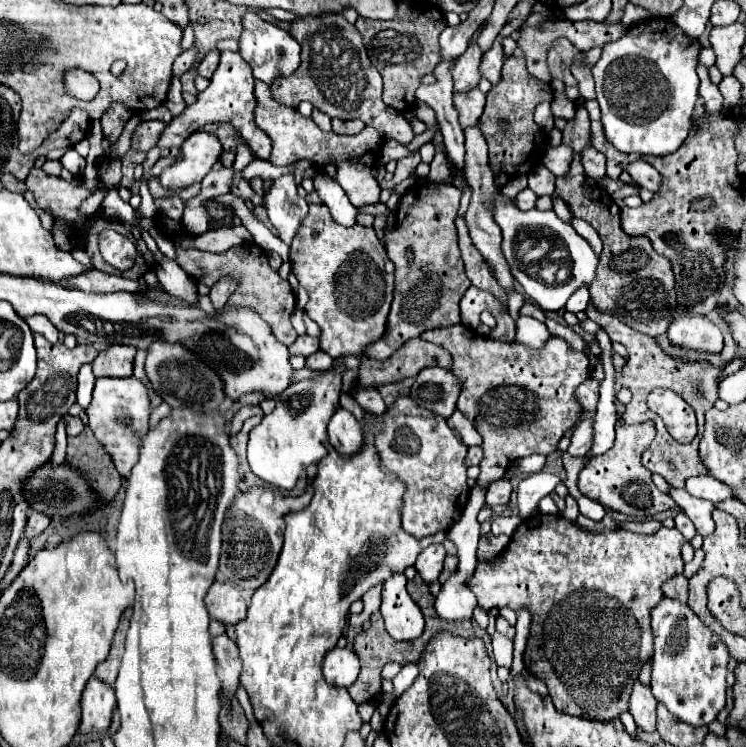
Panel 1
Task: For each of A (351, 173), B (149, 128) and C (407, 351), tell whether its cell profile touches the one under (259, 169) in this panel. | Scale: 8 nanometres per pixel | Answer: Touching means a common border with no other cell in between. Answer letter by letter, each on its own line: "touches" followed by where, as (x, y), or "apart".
A: touches (279, 166)
B: apart
C: apart

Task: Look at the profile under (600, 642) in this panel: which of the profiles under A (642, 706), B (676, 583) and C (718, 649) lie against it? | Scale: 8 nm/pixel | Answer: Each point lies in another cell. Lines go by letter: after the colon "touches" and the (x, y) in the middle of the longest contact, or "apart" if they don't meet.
A: touches (630, 695)
B: touches (667, 580)
C: touches (651, 628)

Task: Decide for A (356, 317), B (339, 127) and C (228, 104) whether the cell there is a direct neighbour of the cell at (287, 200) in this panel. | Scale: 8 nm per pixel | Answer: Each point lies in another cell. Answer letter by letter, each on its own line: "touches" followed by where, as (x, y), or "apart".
A: touches (300, 225)
B: apart
C: apart

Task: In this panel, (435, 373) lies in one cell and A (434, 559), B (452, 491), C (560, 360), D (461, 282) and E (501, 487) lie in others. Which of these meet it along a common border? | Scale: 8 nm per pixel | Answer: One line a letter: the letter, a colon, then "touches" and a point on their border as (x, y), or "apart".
A: apart
B: touches (426, 408)
C: touches (459, 387)
D: apart
E: apart

